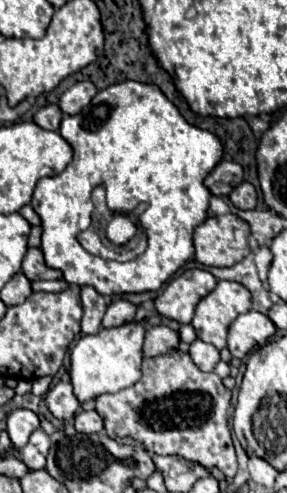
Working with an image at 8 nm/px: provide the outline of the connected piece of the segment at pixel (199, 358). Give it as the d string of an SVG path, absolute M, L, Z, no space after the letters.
M196 340L196 342L190 344L190 358L194 360L194 364L200 370L210 372L220 362L220 352L212 344L206 344L202 340Z

